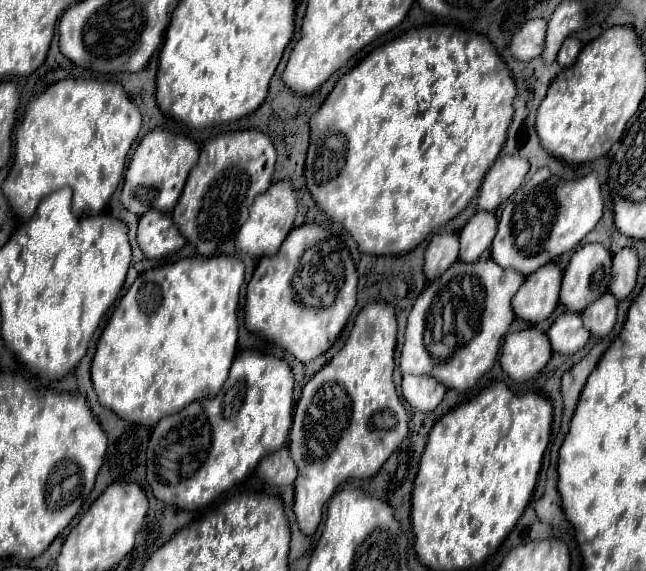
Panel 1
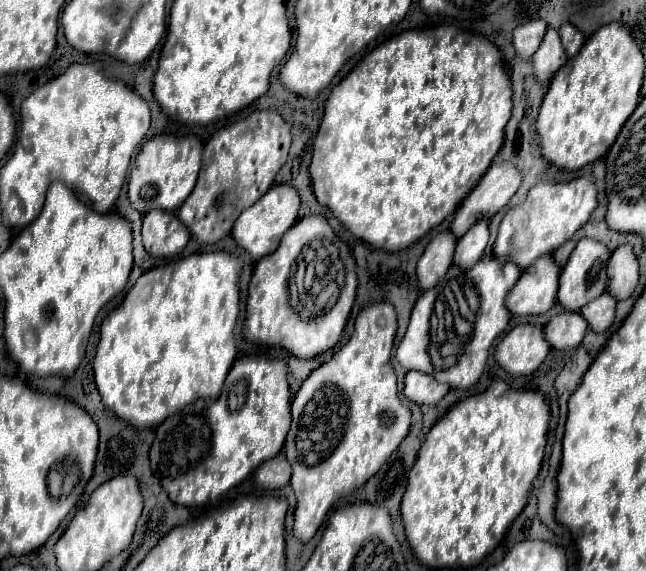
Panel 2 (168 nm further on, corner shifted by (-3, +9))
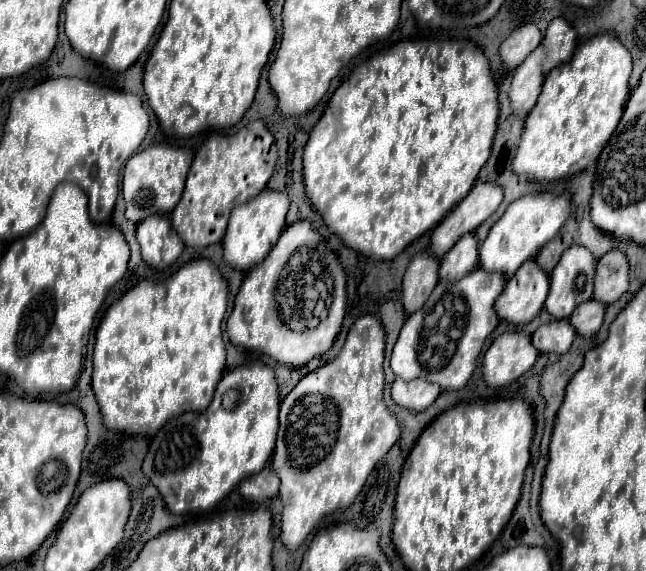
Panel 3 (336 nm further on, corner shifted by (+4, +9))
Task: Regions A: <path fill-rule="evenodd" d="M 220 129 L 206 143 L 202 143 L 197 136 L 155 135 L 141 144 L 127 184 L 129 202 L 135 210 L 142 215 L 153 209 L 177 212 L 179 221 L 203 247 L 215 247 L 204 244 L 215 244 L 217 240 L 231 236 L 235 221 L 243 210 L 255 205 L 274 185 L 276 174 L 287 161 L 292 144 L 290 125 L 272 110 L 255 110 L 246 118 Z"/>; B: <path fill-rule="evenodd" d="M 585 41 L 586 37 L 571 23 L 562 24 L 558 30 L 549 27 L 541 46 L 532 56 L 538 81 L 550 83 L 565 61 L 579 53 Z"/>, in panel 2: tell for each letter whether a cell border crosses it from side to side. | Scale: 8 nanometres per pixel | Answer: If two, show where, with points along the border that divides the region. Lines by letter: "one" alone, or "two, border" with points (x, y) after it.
A: two, border (204, 143), (201, 152), (201, 167), (196, 181), (178, 208), (178, 211)
B: two, border (558, 29), (561, 45), (568, 57)

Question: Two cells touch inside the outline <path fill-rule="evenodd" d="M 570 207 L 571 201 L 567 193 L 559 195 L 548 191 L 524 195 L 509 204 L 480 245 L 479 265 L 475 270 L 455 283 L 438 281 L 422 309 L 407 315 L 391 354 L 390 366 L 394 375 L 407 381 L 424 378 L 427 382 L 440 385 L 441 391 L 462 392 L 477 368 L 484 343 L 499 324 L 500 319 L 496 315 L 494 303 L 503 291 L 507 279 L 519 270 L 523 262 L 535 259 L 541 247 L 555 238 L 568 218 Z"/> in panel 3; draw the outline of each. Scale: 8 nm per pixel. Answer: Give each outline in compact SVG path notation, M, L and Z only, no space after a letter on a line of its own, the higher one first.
M545 191L527 194L512 202L497 222L490 228L486 240L479 247L479 268L486 272L500 271L510 279L523 262L535 259L545 243L555 238L568 218L571 201L567 193L559 195Z
M478 266L455 283L438 281L422 309L407 315L402 325L391 354L394 375L407 381L424 378L440 385L441 391L462 392L477 368L484 343L499 324L494 303L506 282L500 271L490 273Z

